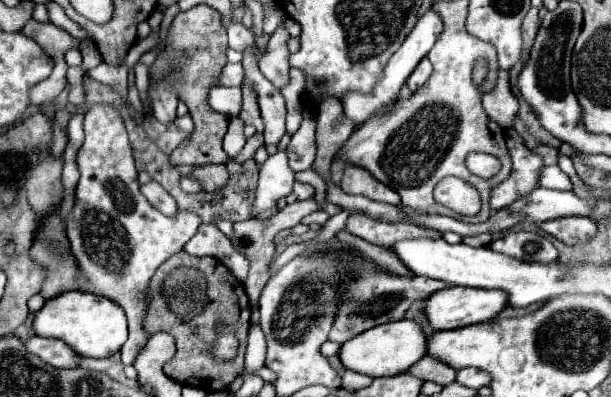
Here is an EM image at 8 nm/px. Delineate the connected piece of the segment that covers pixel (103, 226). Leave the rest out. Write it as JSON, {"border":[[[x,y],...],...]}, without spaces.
{"border":[[[96,104],[88,108],[84,116],[84,134],[86,140],[78,152],[78,168],[80,168],[80,184],[76,188],[76,204],[74,210],[68,216],[68,240],[70,240],[70,250],[76,258],[80,274],[82,274],[82,292],[94,292],[98,296],[106,296],[110,300],[116,300],[122,304],[126,316],[128,316],[128,330],[130,336],[126,344],[122,346],[122,362],[124,364],[134,364],[136,356],[144,350],[150,334],[142,328],[144,316],[148,310],[148,286],[150,278],[154,272],[176,252],[184,248],[184,244],[196,234],[200,226],[200,218],[192,212],[180,210],[174,218],[168,218],[160,214],[142,194],[138,186],[138,172],[134,168],[134,156],[128,144],[128,134],[124,128],[124,122],[118,114],[116,108],[108,104]]]}

